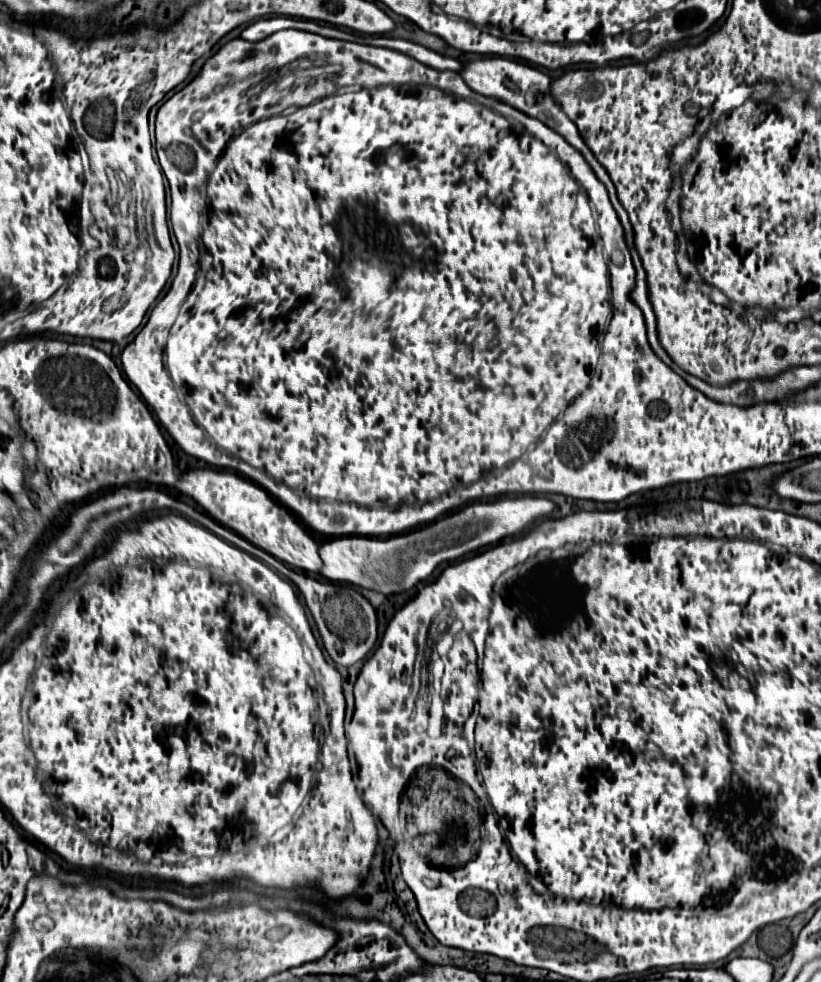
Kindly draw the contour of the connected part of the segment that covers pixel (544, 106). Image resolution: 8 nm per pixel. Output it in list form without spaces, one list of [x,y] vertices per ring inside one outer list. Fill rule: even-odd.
[[[489,57],[489,59],[477,59],[477,61],[467,63],[467,65],[463,67],[461,77],[465,79],[465,83],[467,83],[475,93],[481,93],[481,95],[485,95],[485,97],[493,97],[493,99],[503,101],[503,103],[507,103],[507,105],[511,105],[511,107],[523,111],[523,113],[529,113],[531,117],[543,121],[547,127],[551,127],[553,131],[557,131],[559,135],[563,135],[567,143],[571,143],[575,149],[581,151],[581,155],[583,155],[583,157],[587,159],[587,163],[593,167],[595,175],[609,187],[609,195],[611,195],[613,205],[615,205],[615,209],[617,209],[617,213],[619,213],[619,219],[625,219],[625,221],[627,221],[625,211],[623,211],[621,203],[617,201],[617,193],[615,193],[615,189],[611,187],[611,179],[609,179],[607,171],[605,171],[603,165],[595,159],[593,151],[585,145],[585,141],[581,139],[581,135],[579,135],[575,123],[571,123],[571,121],[565,117],[563,109],[561,109],[559,103],[553,99],[553,95],[551,95],[551,77],[549,77],[549,75],[541,73],[541,71],[535,69],[535,67],[517,63],[517,61],[513,61],[513,59]],[[527,101],[529,101],[529,103],[527,103]]]

